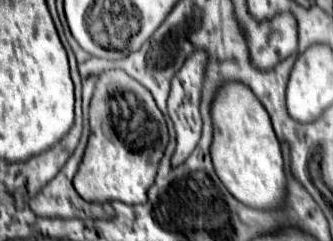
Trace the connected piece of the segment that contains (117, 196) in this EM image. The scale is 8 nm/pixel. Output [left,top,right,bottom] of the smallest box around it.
[73,69,169,203]

